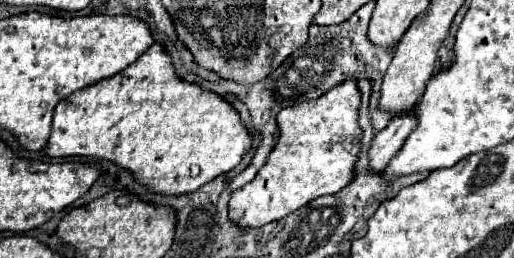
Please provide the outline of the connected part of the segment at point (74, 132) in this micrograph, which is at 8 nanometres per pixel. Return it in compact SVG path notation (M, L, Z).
M154 43L122 73L90 85L62 99L54 109L50 139L44 155L62 157L94 157L106 159L132 173L138 185L144 185L160 195L186 195L198 191L204 183L234 169L250 149L250 135L240 123L234 107L216 93L204 91L198 85L180 81L174 75L172 59L162 45Z

